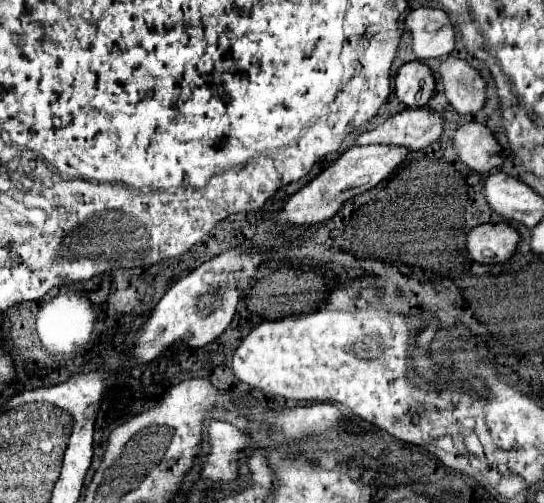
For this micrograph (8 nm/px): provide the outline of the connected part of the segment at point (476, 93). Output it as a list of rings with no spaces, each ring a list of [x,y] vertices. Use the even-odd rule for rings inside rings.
[[[447,56],[443,58],[439,76],[443,78],[445,96],[455,108],[455,112],[471,114],[479,112],[485,106],[487,82],[473,66],[469,66],[469,62],[455,56]]]

